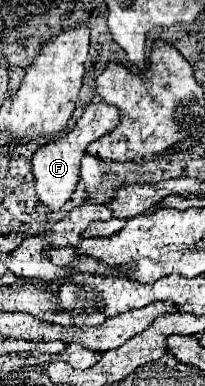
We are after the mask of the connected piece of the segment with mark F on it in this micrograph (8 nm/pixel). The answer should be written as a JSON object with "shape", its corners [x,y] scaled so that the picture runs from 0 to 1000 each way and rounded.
{"shape":[[[463,251],[405,303],[376,313],[366,334],[327,350],[298,355],[239,376],[210,376],[171,391],[161,402],[161,453],[171,453],[171,490],[180,490],[180,510],[190,521],[239,541],[239,547],[288,547],[356,505],[376,474],[385,474],[385,433],[395,433],[395,412],[415,402],[415,381],[502,355],[532,350],[551,334],[571,334],[580,324],[580,288],[571,277],[541,277],[522,267],[502,267],[483,251]]]}

